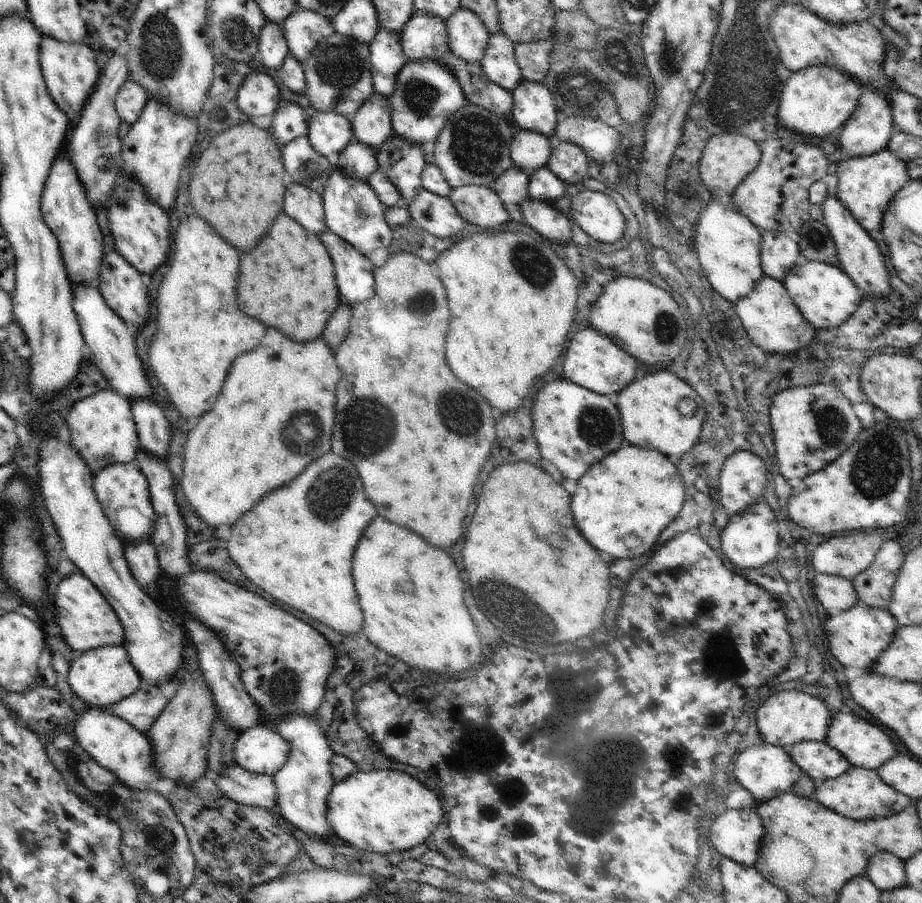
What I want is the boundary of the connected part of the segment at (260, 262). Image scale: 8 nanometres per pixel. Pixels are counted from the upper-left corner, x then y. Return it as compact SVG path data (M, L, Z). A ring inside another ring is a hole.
M286 214L274 220L268 234L258 242L256 250L240 254L238 306L244 314L288 334L294 342L310 342L320 338L328 318L338 308L338 288L334 266L328 250L316 234L304 230Z

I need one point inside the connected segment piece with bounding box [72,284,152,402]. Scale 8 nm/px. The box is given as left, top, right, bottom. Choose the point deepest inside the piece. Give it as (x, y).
(111, 346)

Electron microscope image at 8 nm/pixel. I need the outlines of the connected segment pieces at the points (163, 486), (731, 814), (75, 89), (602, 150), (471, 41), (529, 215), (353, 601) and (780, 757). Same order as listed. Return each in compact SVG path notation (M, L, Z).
M138 450L136 454L136 460L140 462L141 471L144 473L146 480L149 482L149 492L151 494L152 506L158 520L154 523L153 534L150 536L152 544L156 547L158 552L158 558L160 568L164 574L168 574L170 578L176 578L176 576L182 576L182 574L192 574L190 572L190 560L186 556L188 552L188 546L186 546L186 528L184 526L184 520L180 516L180 510L176 506L176 500L174 500L174 482L172 482L172 474L168 470L168 465L164 464L160 458L154 458L152 454L146 454L144 450Z
M755 806L727 809L715 819L708 820L708 826L708 838L723 857L746 866L752 866L756 862L765 830Z
M42 36L40 40L40 66L48 94L60 108L70 124L76 124L80 120L80 114L92 96L96 83L100 80L101 69L96 63L96 54L86 44L68 44L58 42L55 38Z
M567 117L556 122L556 138L572 142L584 150L590 161L610 162L620 146L620 132L607 122L590 117Z
M460 6L446 19L446 24L451 54L466 62L479 63L490 36L484 22L472 10Z
M526 197L519 205L524 222L534 228L538 234L556 244L571 242L572 226L566 216L554 208L552 203L538 202Z
M328 452L324 458L312 462L292 484L268 494L254 510L244 514L232 526L227 550L248 580L262 588L273 602L292 612L304 612L340 634L359 634L364 617L352 578L352 556L374 518L376 508L368 502L354 464Z
M766 743L756 744L756 746L746 748L743 752L733 754L733 759L726 764L724 772L724 778L728 778L730 784L752 792L754 800L759 804L792 790L801 776L804 776L804 772L790 758L787 749Z

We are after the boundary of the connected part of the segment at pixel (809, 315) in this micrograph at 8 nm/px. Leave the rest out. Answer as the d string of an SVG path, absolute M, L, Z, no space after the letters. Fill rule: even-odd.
M799 261L788 270L783 283L800 314L817 330L840 328L860 308L864 299L847 274L838 267L820 261Z

